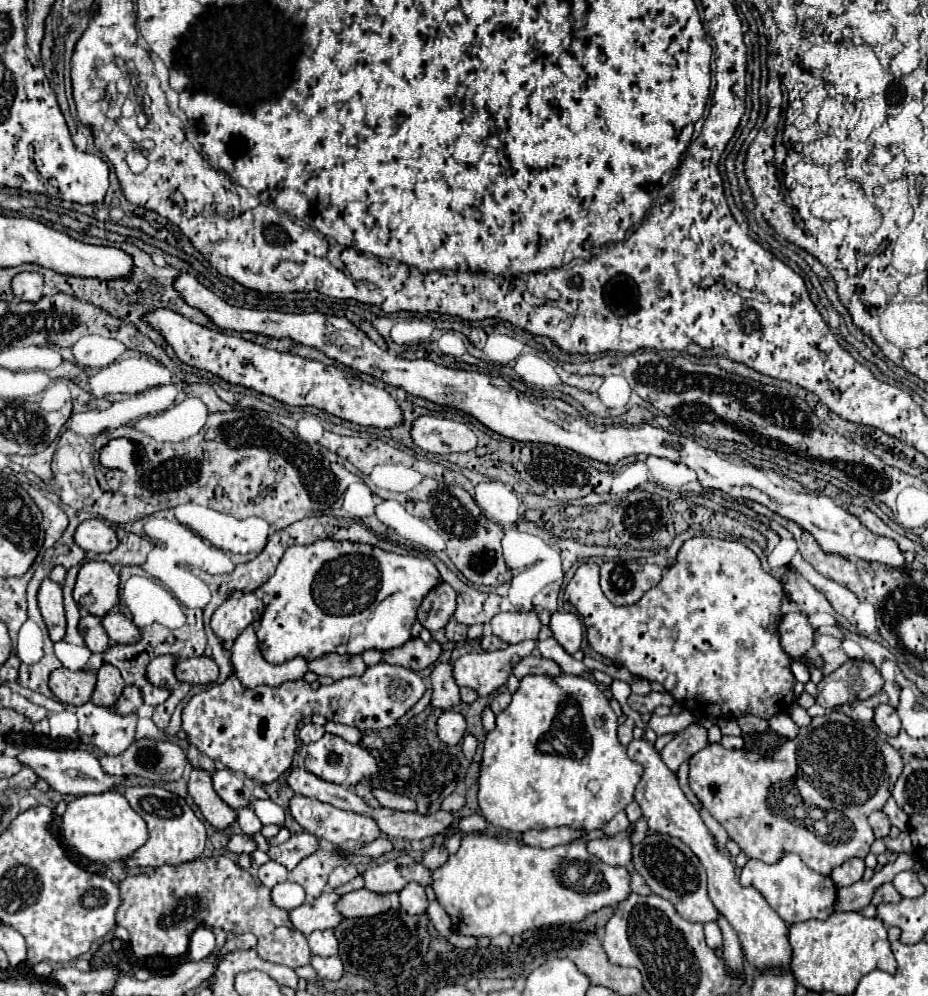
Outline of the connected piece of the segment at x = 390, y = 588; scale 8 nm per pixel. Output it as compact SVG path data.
M332 538L318 540L310 546L290 546L278 562L274 576L260 586L264 602L262 620L256 626L262 656L272 664L282 664L294 656L306 660L324 654L362 654L366 650L392 650L410 638L410 626L422 598L442 582L440 572L428 558L400 556L380 548L356 542L338 542Z

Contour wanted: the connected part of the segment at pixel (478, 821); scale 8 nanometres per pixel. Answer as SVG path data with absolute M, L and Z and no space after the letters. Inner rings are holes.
M470 816L470 818L462 820L456 828L458 828L460 832L466 832L466 834L468 834L468 832L478 832L478 830L482 832L482 830L486 828L486 820L484 820L482 816L480 816L480 818L478 818L478 816Z

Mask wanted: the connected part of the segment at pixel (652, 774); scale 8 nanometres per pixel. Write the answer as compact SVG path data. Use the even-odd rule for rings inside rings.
M632 740L628 744L628 756L636 762L640 762L646 770L642 780L636 786L634 800L640 804L644 820L648 822L650 830L658 834L668 834L674 838L680 838L684 844L690 846L690 850L700 858L700 864L704 866L708 874L708 894L718 912L732 924L736 930L742 950L750 964L756 968L788 968L790 964L790 944L788 944L788 928L786 922L768 906L768 902L762 898L762 894L756 888L742 888L736 880L734 864L730 856L716 846L714 836L702 822L698 810L694 804L686 798L686 794L680 790L676 774L662 762L660 754L654 750L654 744L648 740Z

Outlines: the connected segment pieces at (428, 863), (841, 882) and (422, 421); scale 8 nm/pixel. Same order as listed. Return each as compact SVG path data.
M434 842L426 852L424 852L424 858L422 858L422 864L428 868L428 870L434 870L434 868L440 868L444 862L448 860L448 850L442 842Z
M852 858L852 860L846 860L844 864L840 864L838 868L832 870L832 880L838 888L844 888L844 886L852 886L854 882L862 880L862 874L864 874L864 860L862 858Z
M420 416L412 426L412 440L422 450L434 454L468 452L476 448L476 434L466 424L438 416Z

